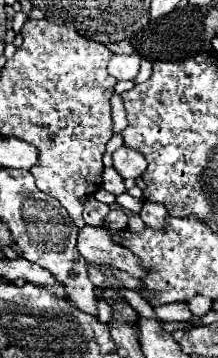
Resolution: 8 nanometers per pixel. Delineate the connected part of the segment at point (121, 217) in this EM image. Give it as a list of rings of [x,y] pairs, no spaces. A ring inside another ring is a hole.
[[[112,209],[104,219],[104,229],[108,231],[126,229],[126,227],[128,227],[128,215],[122,209]]]

